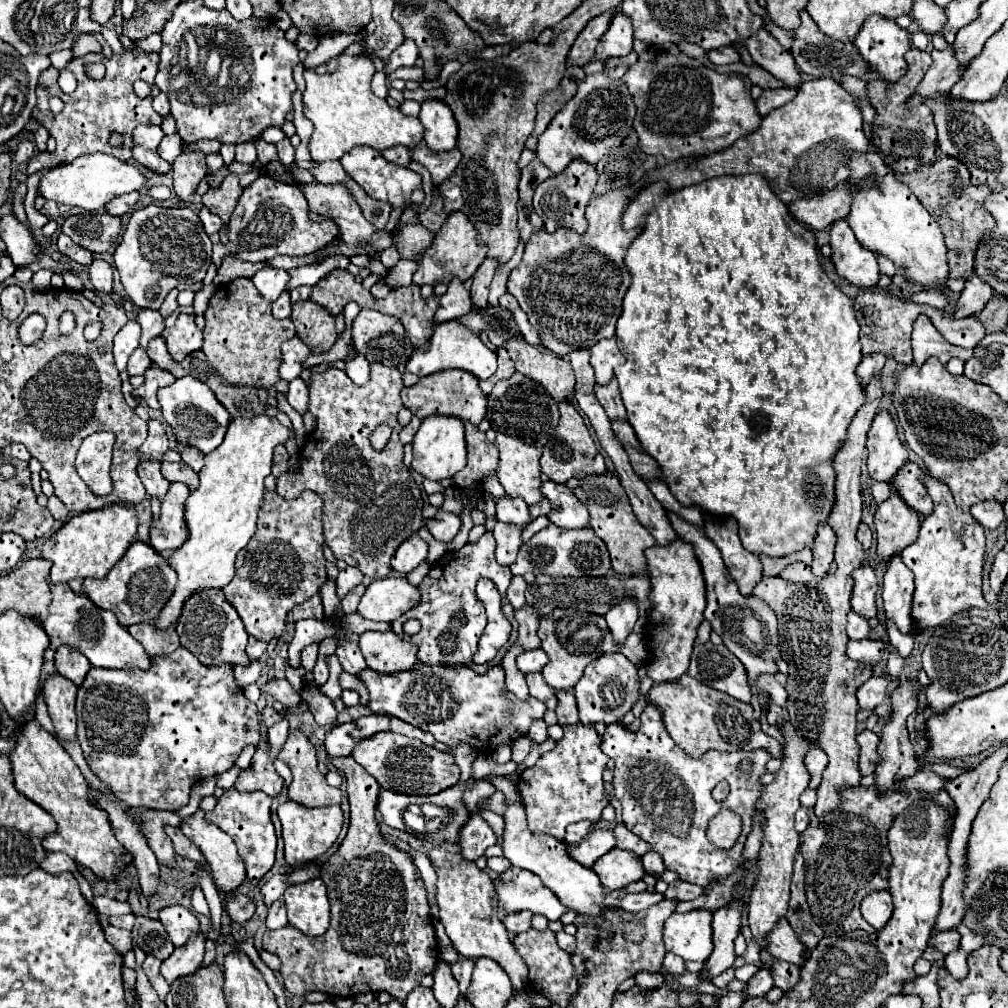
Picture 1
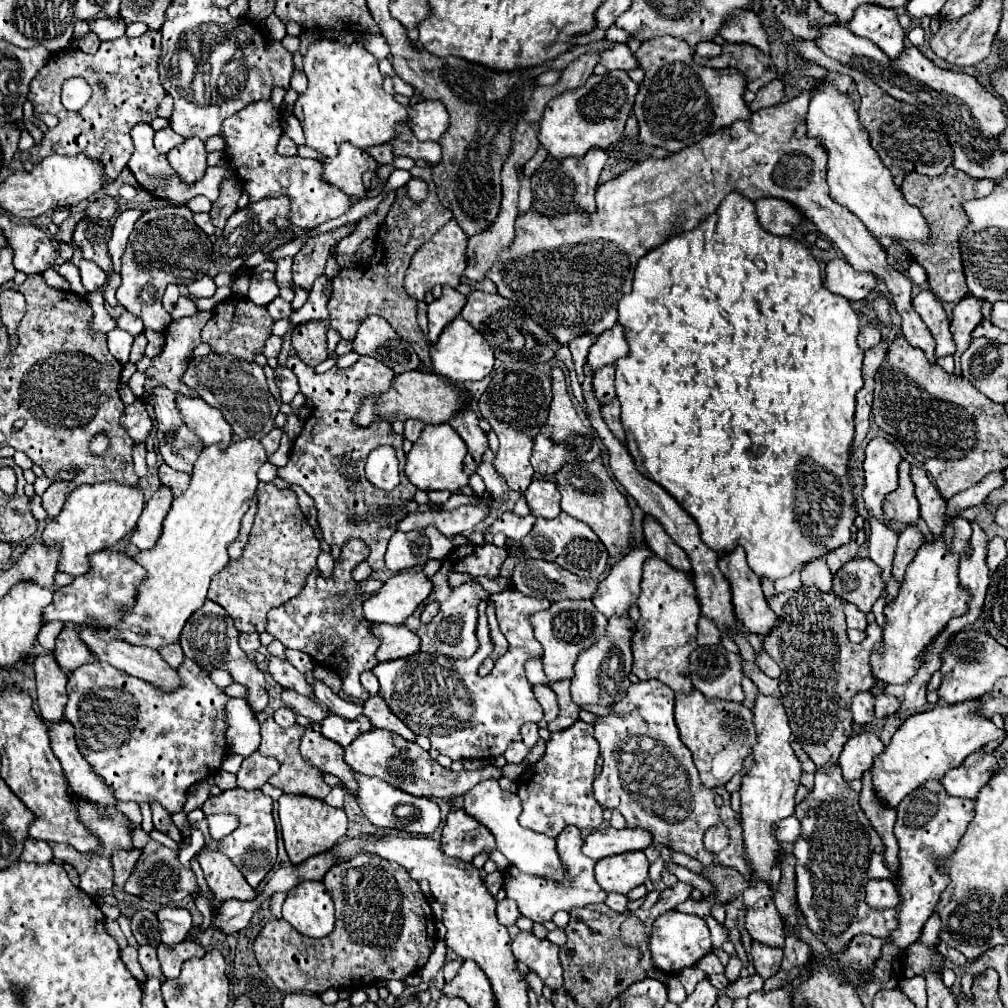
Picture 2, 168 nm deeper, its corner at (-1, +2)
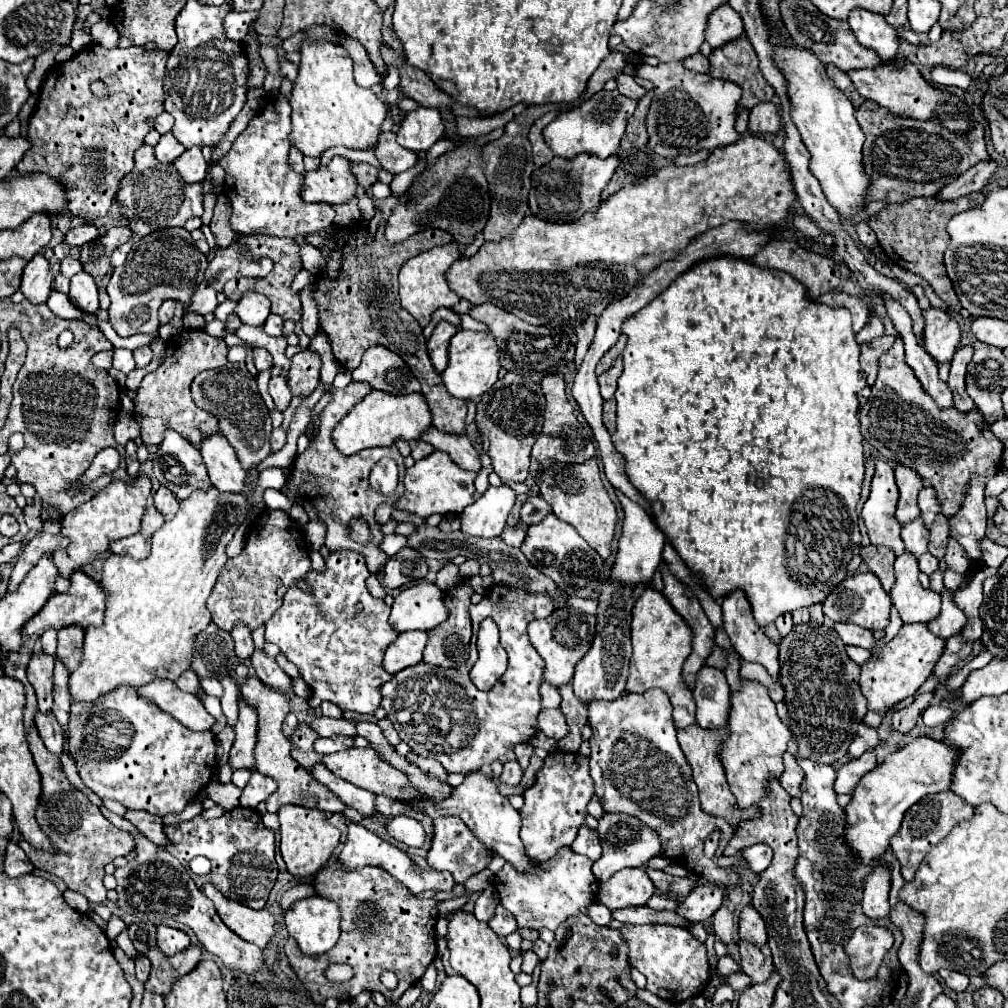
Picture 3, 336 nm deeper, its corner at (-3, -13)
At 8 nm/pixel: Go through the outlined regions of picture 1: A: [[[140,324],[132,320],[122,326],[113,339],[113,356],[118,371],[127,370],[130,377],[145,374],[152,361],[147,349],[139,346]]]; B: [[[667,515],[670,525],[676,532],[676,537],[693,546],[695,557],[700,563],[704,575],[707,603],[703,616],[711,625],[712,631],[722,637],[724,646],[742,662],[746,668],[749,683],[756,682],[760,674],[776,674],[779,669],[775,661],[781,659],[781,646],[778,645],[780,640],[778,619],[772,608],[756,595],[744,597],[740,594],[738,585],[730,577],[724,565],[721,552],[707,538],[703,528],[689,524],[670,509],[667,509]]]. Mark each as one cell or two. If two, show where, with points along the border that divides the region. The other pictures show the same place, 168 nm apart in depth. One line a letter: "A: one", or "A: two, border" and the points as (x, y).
A: two, border (138, 346), (127, 359), (127, 369)
B: one

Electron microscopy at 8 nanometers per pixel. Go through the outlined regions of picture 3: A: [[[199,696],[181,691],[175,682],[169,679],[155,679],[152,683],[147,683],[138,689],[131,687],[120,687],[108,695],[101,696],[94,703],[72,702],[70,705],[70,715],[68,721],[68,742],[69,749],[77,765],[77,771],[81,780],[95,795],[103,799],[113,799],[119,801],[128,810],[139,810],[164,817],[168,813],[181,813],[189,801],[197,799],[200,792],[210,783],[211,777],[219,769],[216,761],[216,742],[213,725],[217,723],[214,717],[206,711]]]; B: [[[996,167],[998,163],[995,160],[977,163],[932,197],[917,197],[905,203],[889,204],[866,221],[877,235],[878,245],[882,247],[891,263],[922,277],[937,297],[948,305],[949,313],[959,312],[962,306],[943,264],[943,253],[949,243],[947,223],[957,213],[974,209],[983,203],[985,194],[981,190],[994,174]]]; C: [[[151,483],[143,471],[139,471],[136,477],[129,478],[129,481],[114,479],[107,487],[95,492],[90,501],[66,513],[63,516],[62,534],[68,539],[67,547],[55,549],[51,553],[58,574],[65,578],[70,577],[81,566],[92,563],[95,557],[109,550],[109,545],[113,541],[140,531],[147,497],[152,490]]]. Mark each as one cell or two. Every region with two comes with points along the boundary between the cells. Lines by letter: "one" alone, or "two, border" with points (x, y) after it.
A: two, border (137, 689), (141, 695), (152, 700), (190, 730), (211, 731)
B: two, border (980, 192), (969, 192), (959, 198), (947, 201), (937, 201), (931, 197)
C: one

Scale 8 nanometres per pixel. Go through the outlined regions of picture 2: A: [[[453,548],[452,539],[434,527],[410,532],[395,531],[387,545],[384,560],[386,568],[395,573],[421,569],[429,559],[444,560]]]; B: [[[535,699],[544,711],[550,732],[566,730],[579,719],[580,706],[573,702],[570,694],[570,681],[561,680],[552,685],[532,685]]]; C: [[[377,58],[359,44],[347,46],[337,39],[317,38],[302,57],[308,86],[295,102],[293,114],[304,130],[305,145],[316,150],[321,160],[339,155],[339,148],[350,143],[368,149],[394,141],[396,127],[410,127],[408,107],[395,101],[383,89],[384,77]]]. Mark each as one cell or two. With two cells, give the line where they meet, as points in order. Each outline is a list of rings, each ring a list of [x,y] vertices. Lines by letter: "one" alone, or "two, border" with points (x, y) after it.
A: one
B: two, border (550, 685), (556, 696), (558, 712), (548, 723)
C: one

